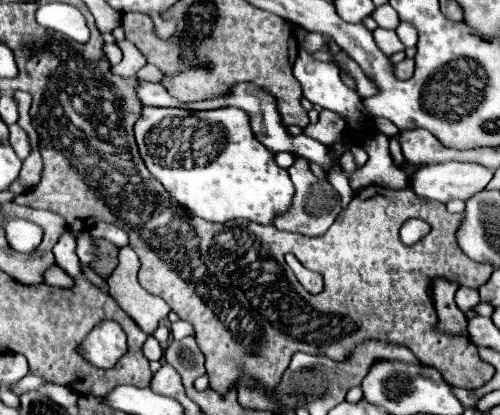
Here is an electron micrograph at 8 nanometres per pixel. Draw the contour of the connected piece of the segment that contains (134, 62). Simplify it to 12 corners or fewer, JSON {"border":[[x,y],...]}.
{"border":[[129,40],[121,64],[111,68],[117,76],[135,76],[145,64],[145,56]]}

